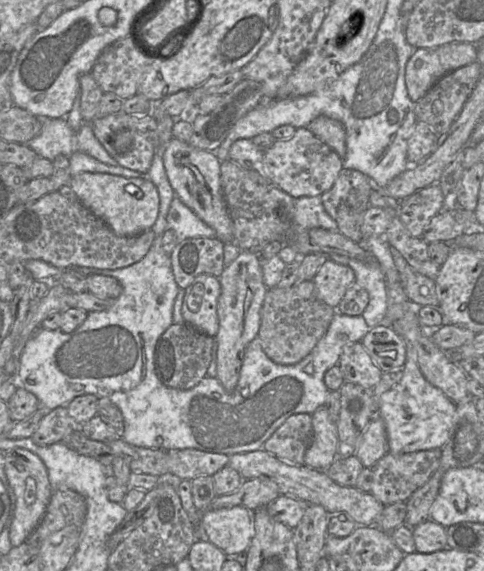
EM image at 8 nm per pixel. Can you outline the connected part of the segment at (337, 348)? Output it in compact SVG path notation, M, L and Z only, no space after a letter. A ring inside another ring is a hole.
M156 152L151 167L147 172L147 178L152 181L158 189L159 197L160 197L160 208L159 214L157 217L156 222L153 224L151 230L155 234L155 240L152 243L148 253L138 262L123 268L118 269L98 269L98 268L91 268L91 267L84 267L84 266L67 266L67 267L56 267L50 263L47 263L40 259L32 259L25 262L26 268L29 270L32 278L34 280L40 279L56 279L60 275L65 272L75 271L82 275L90 275L90 274L97 274L97 275L106 275L110 277L114 277L118 280L118 282L122 286L122 293L115 299L114 304L108 308L107 310L103 311L92 311L89 312L87 315L86 320L73 332L65 333L62 332L60 329L58 330L49 330L40 328L38 331L35 331L33 336L29 339L26 343L20 358L20 367L17 373L17 380L16 385L17 388L22 387L27 391L33 393L39 400L41 406L52 410L59 406L66 406L72 399L78 396L82 396L84 394L93 394L96 395L99 399L100 398L108 398L113 404L115 404L121 411L124 419L124 432L122 438L129 444L132 444L137 447L145 447L151 449L163 449L166 451L169 450L182 450L182 449L198 449L205 452L213 452L213 453L220 453L226 454L231 456L236 453L246 453L251 451L256 451L262 449L264 443L271 437L271 435L285 422L285 420L294 415L299 413L308 413L313 414L318 407L324 405L329 393L331 392L325 385L324 382L324 374L325 372L330 369L331 367L338 364L340 356L343 352L345 346L350 345L351 343L361 342L363 337L369 332L371 329L370 326L366 323L364 317L360 316L349 316L342 314L336 311L333 315L333 318L323 336L311 350L311 352L300 362L294 365L279 365L274 363L270 360L266 354L263 352L261 343L259 338L253 339L248 347L246 348L245 355L243 358L243 362L240 369L239 379L236 384L236 387L233 391L229 392L224 389L217 378L214 378L215 367L217 367L217 345L214 340L214 347L212 349L212 359L210 365L207 369L206 377L204 377L195 387L189 390L179 390L165 386L157 377L155 372L154 366L154 352L155 346L160 338L160 336L173 324L173 305L175 298L179 291L179 286L177 285L173 271L172 271L172 264L170 255L165 253L162 248L162 235L164 231L167 229L167 215L171 206L171 202L175 197L175 192L171 187L166 171L165 166L162 159L162 153ZM340 334L345 334L347 336L346 340L342 340L339 338ZM72 384L81 384L83 388L79 391L72 389Z

